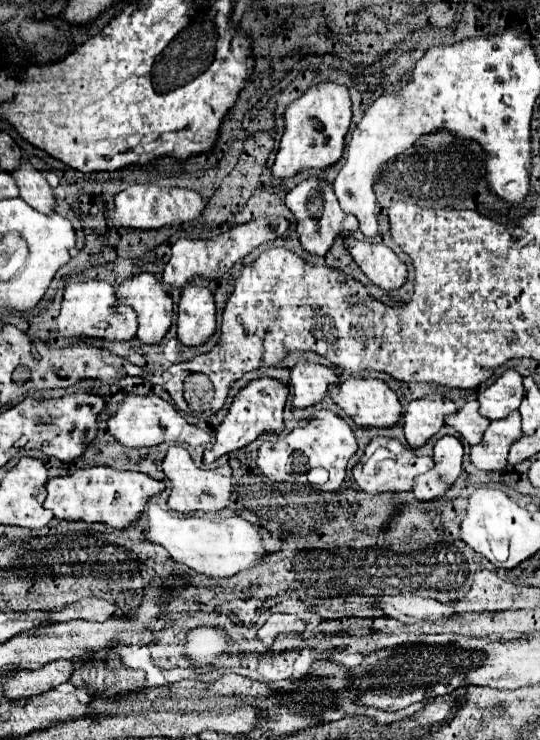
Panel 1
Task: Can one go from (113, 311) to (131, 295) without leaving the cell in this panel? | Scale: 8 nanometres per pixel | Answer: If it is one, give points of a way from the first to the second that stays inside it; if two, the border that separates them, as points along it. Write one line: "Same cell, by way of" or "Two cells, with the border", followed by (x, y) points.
Two cells, with the border (116, 289), (116, 295), (117, 298), (120, 299), (120, 303), (124, 303), (124, 305), (131, 307), (137, 313), (138, 330), (136, 337)

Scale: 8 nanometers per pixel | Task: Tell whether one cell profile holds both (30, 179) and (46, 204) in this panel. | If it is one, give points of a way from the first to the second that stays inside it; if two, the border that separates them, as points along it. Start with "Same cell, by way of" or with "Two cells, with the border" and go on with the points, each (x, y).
Same cell, by way of (36, 192)

